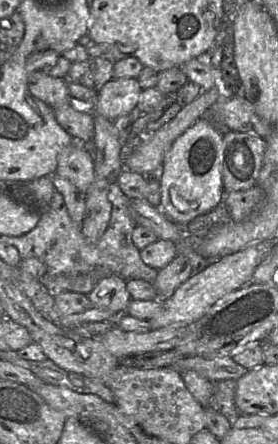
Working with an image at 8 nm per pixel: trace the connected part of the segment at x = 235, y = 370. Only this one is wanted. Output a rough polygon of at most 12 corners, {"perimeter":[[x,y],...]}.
{"perimeter":[[230,356],[184,357],[170,367],[193,370],[215,383],[238,380],[248,370]]}

